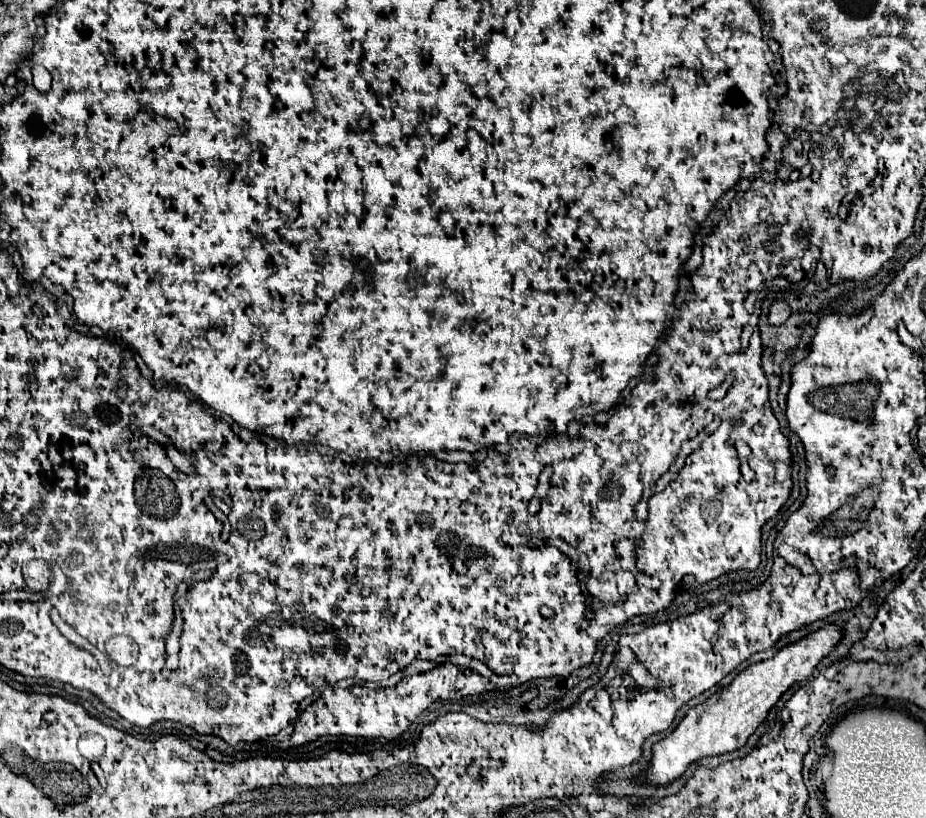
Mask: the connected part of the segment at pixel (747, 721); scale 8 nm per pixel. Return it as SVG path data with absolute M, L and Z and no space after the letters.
M826 623L818 631L808 633L806 637L798 639L796 643L790 643L788 647L782 647L774 657L748 665L734 677L734 681L728 687L716 691L710 699L690 709L688 715L680 721L680 725L666 739L654 745L652 763L646 773L648 781L656 785L666 785L672 779L680 777L686 771L686 767L700 757L720 755L744 747L748 737L766 719L768 711L780 699L780 695L794 683L806 681L816 669L816 665L826 655L830 655L840 641L842 627L836 623Z

